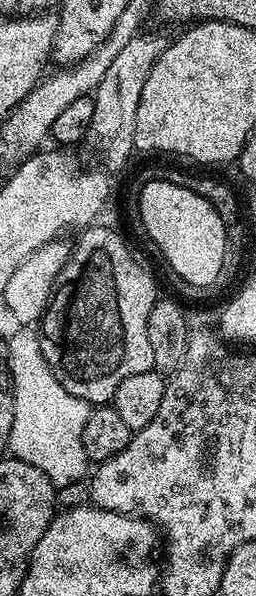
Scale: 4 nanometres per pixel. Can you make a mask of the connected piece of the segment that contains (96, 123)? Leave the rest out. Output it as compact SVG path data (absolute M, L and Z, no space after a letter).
M138 32L118 52L113 63L109 63L104 78L95 88L89 145L99 152L100 159L104 161L102 164L108 170L125 168L131 153L136 152L137 107L141 103L141 90L145 87L145 79L149 79L149 71L153 71L153 63L157 63L168 44L168 38L163 38L159 33Z

